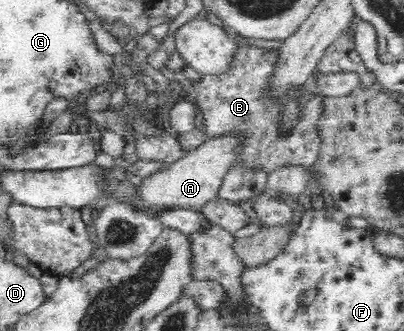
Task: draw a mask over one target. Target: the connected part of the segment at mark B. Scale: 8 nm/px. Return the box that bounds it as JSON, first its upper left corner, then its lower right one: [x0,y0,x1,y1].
[160,46,322,173]

